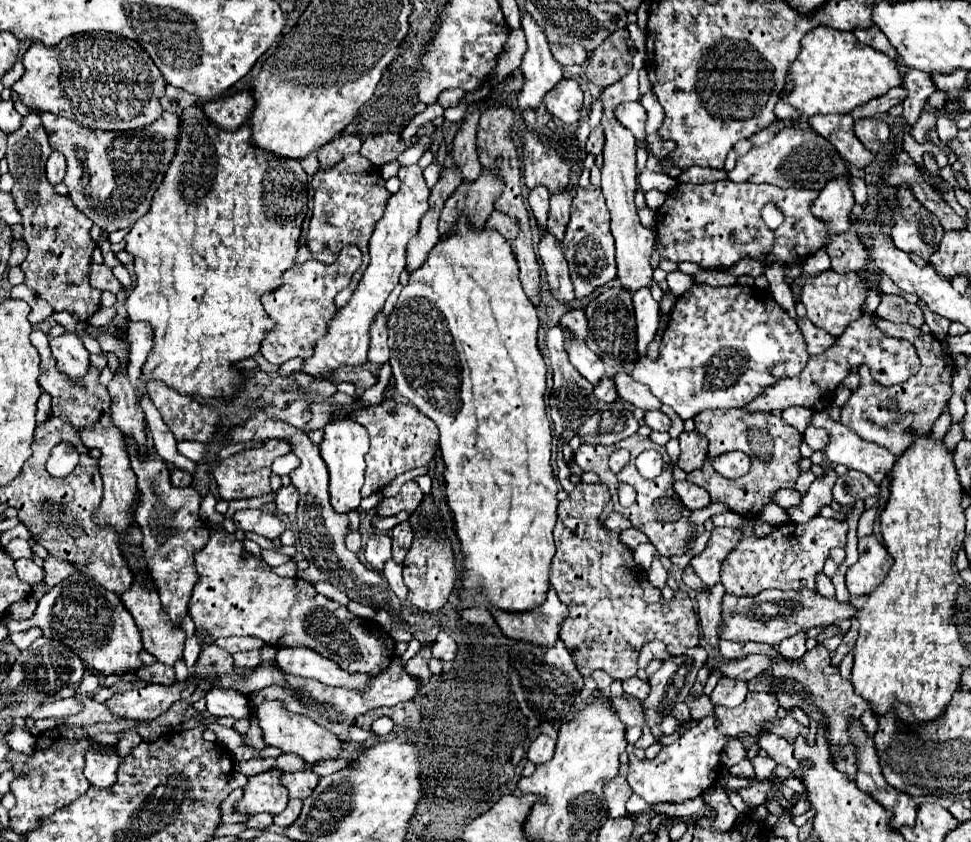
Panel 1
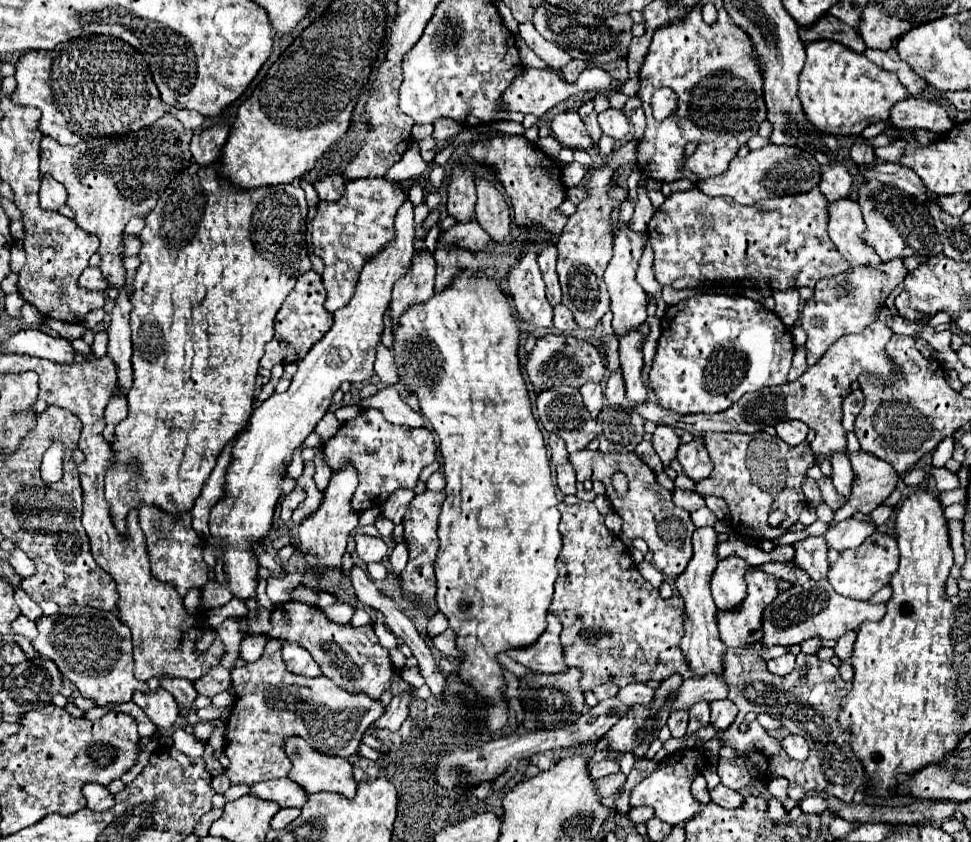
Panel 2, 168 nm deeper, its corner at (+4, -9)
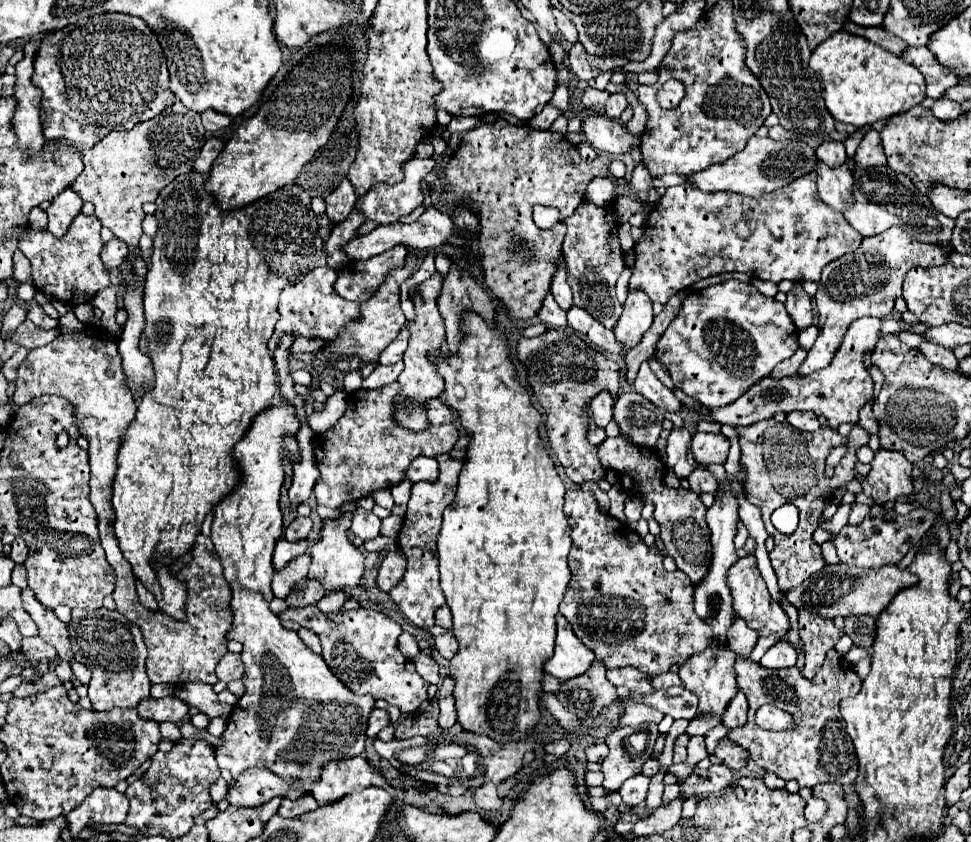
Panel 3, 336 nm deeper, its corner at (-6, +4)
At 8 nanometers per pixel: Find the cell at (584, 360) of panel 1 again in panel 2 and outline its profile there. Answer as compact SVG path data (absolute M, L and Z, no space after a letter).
M589 381L589 383L581 385L579 391L581 391L583 403L585 403L587 409L591 411L591 415L597 417L599 411L601 411L601 405L603 405L603 389L601 389L601 385L595 383L595 381Z

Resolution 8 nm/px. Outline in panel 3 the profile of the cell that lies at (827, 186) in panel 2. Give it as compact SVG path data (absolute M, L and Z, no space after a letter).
M823 142L817 150L815 150L817 158L829 166L839 166L839 164L845 164L847 162L847 156L845 156L845 146L843 142Z

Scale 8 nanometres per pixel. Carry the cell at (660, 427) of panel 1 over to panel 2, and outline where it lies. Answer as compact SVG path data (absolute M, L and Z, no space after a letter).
M659 425L651 437L651 443L657 451L657 455L661 457L663 465L667 467L671 463L671 459L677 455L677 447L679 447L679 437L675 435L675 431L667 425Z

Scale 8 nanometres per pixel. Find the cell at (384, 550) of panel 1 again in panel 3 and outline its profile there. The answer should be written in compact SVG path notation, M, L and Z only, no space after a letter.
M345 504L341 512L343 514L351 514L351 530L361 540L371 540L371 538L379 536L381 520L373 512L357 510L357 504Z

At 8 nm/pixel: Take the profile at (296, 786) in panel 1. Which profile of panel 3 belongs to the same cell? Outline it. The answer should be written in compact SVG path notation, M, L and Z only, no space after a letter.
M247 768L243 776L233 778L227 792L227 802L237 808L255 808L275 796L295 800L301 794L293 788L293 784L287 784L267 768Z

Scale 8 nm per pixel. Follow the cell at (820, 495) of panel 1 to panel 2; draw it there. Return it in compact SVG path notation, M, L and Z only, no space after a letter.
M807 537L793 543L795 547L795 565L805 569L811 579L825 579L829 573L827 545L821 537Z

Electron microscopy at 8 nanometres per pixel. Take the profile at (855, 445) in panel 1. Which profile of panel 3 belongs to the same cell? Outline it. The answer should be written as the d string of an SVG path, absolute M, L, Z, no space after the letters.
M879 450L871 462L871 472L865 476L863 492L877 504L895 502L913 492L913 466L893 450Z

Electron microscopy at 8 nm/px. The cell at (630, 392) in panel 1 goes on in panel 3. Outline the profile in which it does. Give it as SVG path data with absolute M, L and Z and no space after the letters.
M859 318L855 320L847 334L843 344L839 346L835 358L831 364L823 370L817 370L809 376L791 376L791 378L763 378L759 384L753 384L749 392L745 392L739 400L733 404L721 406L711 410L711 420L721 424L733 424L733 426L751 426L761 420L773 418L777 412L793 412L793 410L811 410L819 416L825 416L831 428L837 428L843 422L857 424L859 410L873 400L873 380L863 364L865 352L873 350L879 340L879 318Z

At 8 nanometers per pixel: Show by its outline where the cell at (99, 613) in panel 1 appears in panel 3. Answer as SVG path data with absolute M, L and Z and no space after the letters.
M83 618L81 622L71 622L69 624L69 640L75 652L75 660L85 664L91 672L93 678L89 682L89 700L91 700L91 710L111 710L111 708L137 708L139 700L149 698L149 678L145 672L145 658L147 658L147 648L141 636L141 630L135 624L129 624L125 618L109 620L109 618Z

